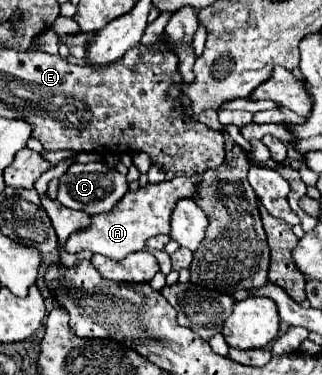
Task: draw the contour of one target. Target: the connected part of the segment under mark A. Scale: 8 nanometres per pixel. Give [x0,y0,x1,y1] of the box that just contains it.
[62,177,200,259]

